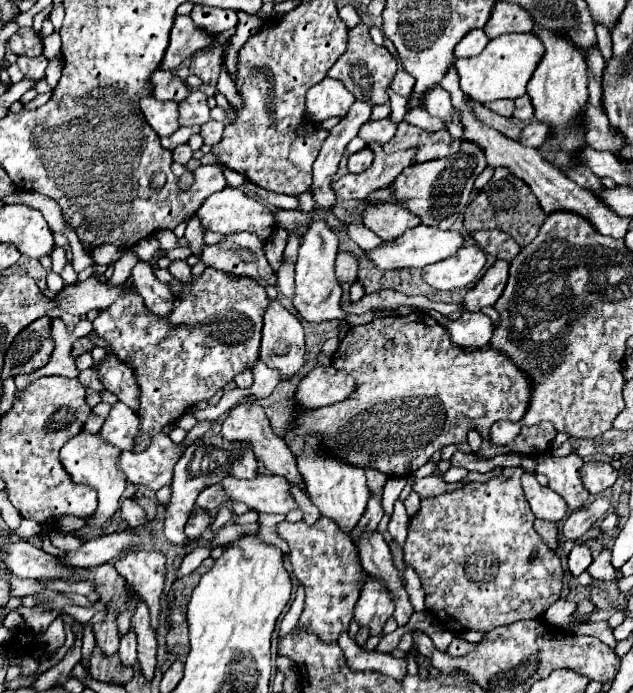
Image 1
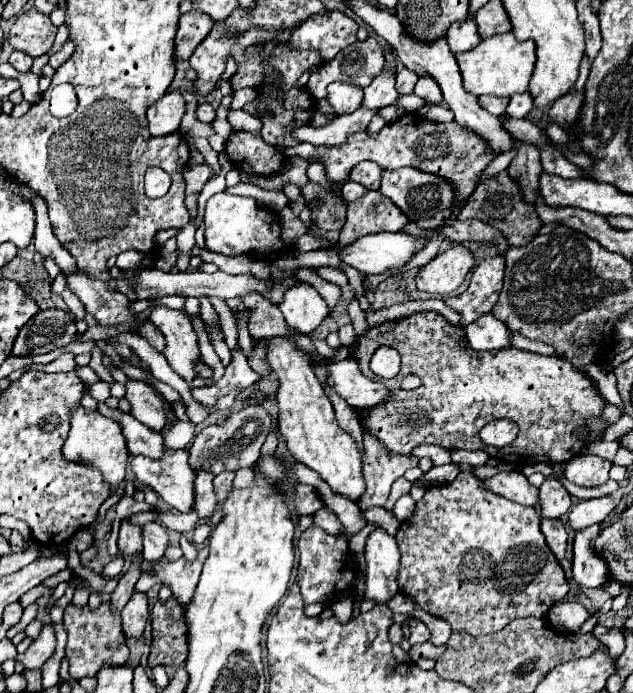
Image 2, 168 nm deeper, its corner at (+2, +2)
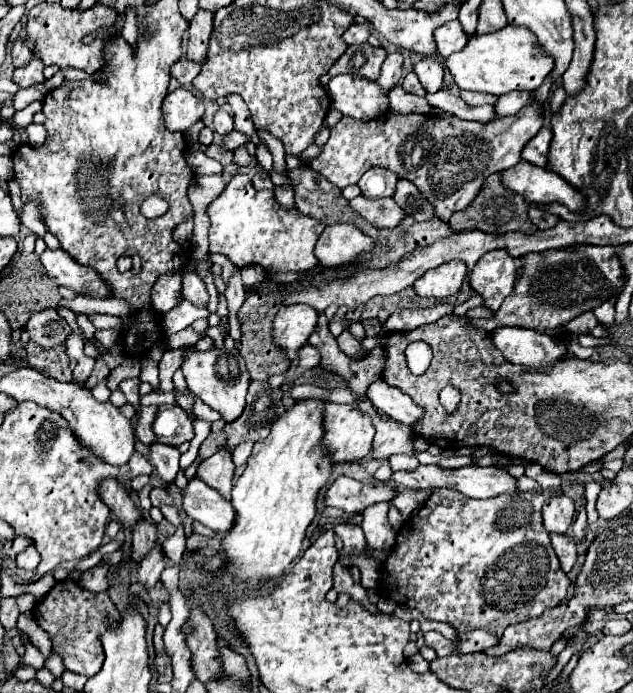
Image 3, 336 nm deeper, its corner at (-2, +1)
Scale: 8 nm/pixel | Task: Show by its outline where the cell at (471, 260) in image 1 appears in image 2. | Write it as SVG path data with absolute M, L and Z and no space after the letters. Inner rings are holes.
M454 246L432 258L416 276L418 290L432 294L450 294L464 282L476 260L470 248Z

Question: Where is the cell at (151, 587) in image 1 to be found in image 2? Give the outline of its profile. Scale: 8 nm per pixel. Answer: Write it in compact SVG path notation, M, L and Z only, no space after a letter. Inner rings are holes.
M122 522L118 550L120 550L120 556L140 556L142 554L142 530L140 530L140 526L132 526L128 522Z

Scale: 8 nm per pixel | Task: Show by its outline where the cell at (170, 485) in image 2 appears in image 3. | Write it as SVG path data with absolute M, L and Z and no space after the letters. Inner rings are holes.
M202 479L188 481L188 487L182 491L182 509L194 521L220 533L228 533L236 521L232 503Z

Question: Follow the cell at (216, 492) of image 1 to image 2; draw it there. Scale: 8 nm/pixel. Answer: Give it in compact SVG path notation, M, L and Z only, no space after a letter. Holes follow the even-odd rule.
M218 474L214 478L214 492L218 496L218 504L224 502L224 498L232 492L232 480L234 480L234 474Z

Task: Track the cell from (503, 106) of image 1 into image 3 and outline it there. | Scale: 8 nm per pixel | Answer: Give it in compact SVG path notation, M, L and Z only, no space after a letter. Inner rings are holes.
M460 91L458 93L468 105L486 105L486 103L490 103L490 105L494 105L496 103L496 99L498 97L494 97L494 95L486 95L486 93L472 93L472 91Z

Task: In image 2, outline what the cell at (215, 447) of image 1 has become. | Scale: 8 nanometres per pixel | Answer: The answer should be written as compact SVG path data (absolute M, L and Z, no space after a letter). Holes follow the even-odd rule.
M246 406L240 412L232 414L224 424L208 426L200 434L196 434L194 442L188 448L190 454L188 464L194 472L206 470L214 476L220 472L236 472L240 468L252 468L260 458L260 448L270 432L270 426L272 426L270 414L262 406Z

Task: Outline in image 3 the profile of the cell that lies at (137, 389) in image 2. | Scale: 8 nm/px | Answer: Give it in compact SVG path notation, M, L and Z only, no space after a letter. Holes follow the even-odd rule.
M162 405L156 413L156 419L152 423L152 431L156 439L164 445L182 445L184 441L194 439L194 427L192 419L184 413L184 409L172 405L172 413L166 413L168 407Z

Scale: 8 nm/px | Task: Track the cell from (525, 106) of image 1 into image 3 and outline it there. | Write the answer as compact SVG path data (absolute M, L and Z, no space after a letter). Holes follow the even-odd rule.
M510 91L510 93L498 97L494 109L496 109L498 115L516 115L528 103L530 103L528 91Z

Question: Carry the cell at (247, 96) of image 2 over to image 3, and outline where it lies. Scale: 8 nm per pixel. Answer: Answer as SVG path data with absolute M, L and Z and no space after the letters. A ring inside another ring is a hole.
M220 109L216 115L214 115L214 131L218 135L226 135L234 129L234 121L230 117L230 113L226 113L224 109Z

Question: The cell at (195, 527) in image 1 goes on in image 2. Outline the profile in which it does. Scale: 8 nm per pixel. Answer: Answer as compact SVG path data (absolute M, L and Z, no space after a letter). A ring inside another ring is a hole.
M200 470L194 482L196 498L194 498L192 512L196 512L200 518L208 518L216 508L216 494L212 488L212 478L214 478L212 474L206 474L204 470Z

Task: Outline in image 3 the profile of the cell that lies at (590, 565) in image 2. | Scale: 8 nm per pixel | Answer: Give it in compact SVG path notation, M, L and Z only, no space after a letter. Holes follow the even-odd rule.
M591 482L587 484L585 489L585 499L586 503L586 513L587 513L587 522L589 525L595 523L599 516L596 511L596 501L598 498L598 493L601 491L601 486L598 483Z

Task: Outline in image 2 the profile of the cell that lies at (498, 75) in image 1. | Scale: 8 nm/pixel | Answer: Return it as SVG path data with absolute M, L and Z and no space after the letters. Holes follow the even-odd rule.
M508 32L508 34L498 34L498 36L482 40L474 50L456 54L456 60L464 78L464 88L470 94L512 96L512 94L528 90L528 80L532 76L534 62L536 62L536 44L534 40L520 42L516 40L512 32Z

